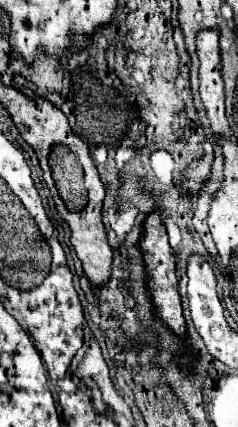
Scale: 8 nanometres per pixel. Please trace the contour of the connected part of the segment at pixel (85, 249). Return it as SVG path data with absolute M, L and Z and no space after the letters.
M79 155L79 161L81 161L81 165L83 165L83 169L85 169L85 185L87 185L87 193L89 193L89 203L87 203L87 207L85 207L83 211L77 211L77 213L67 211L67 207L65 207L65 204L61 201L61 197L57 195L56 186L55 191L49 190L55 202L56 209L59 211L59 215L61 215L61 217L69 223L69 227L71 227L71 245L75 247L77 257L79 257L79 261L83 263L83 271L85 271L87 279L89 279L93 285L101 285L101 283L105 283L105 281L109 279L109 275L111 275L111 257L113 257L113 251L111 251L109 243L107 243L105 227L103 227L103 223L101 223L101 205L103 205L105 189L103 189L103 183L101 183L101 179L99 179L99 171L97 171L97 167L95 167L92 155L91 159L83 159L83 155Z

